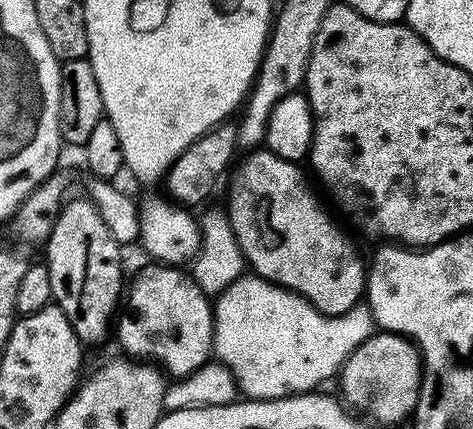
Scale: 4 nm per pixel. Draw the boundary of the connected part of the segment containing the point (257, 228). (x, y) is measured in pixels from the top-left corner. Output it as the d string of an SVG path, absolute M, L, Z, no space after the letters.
M266 147L249 152L245 157L248 158L235 166L230 177L232 186L228 189L226 216L237 237L247 268L257 277L265 277L283 289L307 297L317 311L328 317L337 317L350 311L350 307L361 304L366 293L365 262L360 262L351 239L338 226L332 225L327 211L320 206L312 190L313 182L309 174L304 174L297 162L282 159Z

